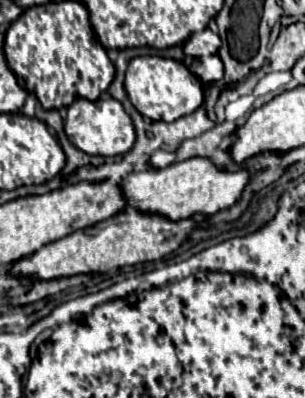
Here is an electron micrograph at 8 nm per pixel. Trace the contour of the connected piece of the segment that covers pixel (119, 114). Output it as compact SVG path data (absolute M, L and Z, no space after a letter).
M103 94L99 100L93 100L93 102L85 100L85 98L77 98L77 102L73 102L67 108L65 134L79 150L83 150L87 154L95 154L95 156L125 154L135 144L133 120L123 110L121 102L111 98L109 94Z

